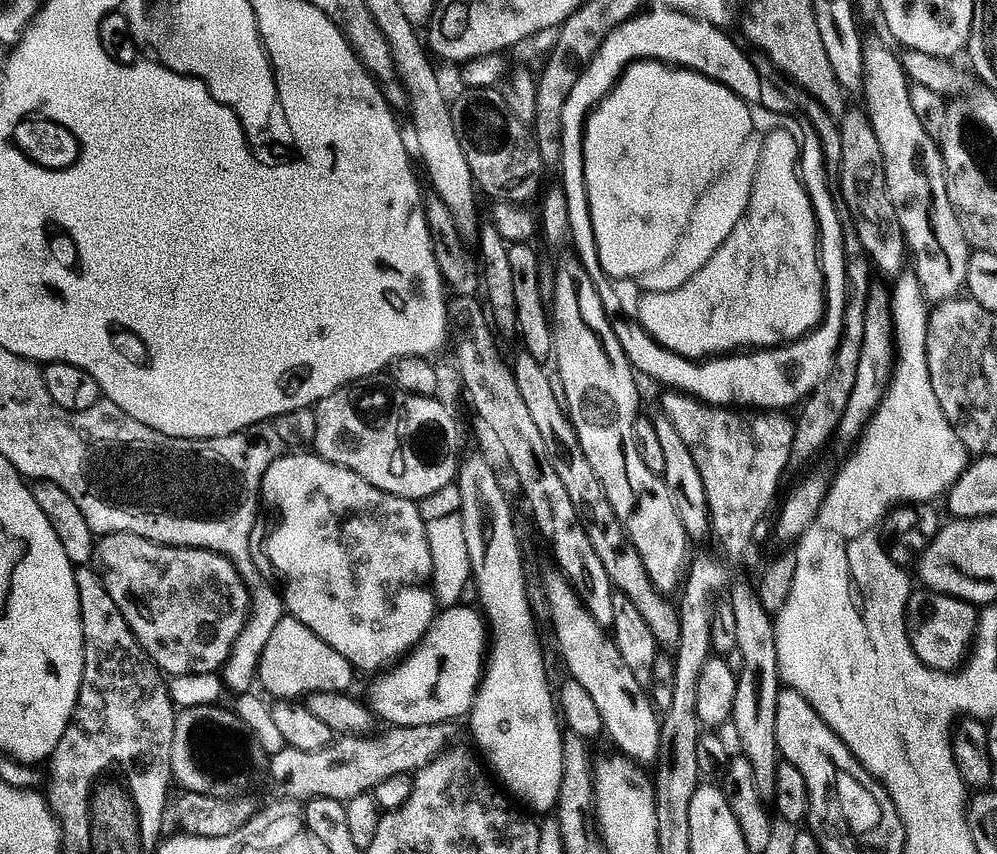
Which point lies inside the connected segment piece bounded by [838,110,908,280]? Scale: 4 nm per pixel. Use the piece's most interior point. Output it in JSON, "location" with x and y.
{"location":[863,178]}

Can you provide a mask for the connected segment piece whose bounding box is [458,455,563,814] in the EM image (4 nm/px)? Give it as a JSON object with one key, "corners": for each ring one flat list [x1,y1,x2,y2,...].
{"corners":[[465,455,458,483,462,490,459,517,464,524,470,552,471,579,474,590,476,586,480,595,482,615,491,630,484,678,476,691,470,713,475,747,478,752,480,747,479,755,494,776,496,771,495,779,525,809,552,814,557,811,562,788,562,720,554,699,554,688,552,690,548,685,548,668,544,665,544,648,540,645,541,629,527,598,525,549,520,548,512,504,486,457]]}

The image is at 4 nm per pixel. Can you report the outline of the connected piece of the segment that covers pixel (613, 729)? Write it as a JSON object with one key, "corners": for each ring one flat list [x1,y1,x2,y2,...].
{"corners":[[559,571,544,576,546,598,551,614,550,628,556,631,560,656,568,663,567,675,578,682,594,698,601,722,619,751,637,765,651,765,660,758,660,721,656,708,647,696,645,685,634,678,630,666,622,662,618,646,611,635,594,620,572,583]]}

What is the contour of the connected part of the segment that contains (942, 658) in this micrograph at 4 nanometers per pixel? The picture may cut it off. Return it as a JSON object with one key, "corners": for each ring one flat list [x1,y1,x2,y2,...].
{"corners":[[916,590,908,599,908,637,914,654,918,654,923,664,939,672,963,668,972,652,979,622,977,605,941,592]]}

